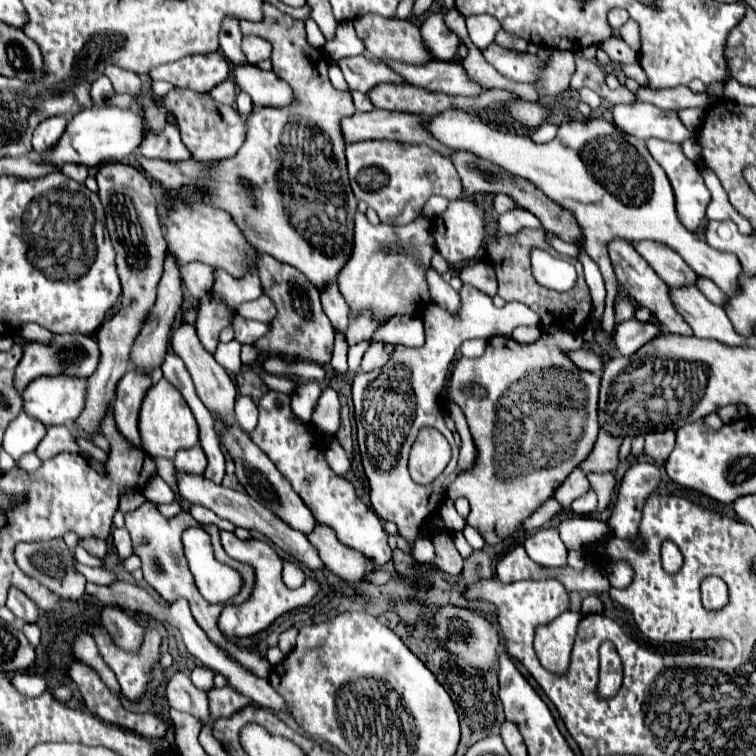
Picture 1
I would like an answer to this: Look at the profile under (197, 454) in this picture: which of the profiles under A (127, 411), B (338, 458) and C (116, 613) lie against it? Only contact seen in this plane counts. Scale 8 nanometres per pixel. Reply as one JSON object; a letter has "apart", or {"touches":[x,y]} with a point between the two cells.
{"A":"apart","B":"apart","C":"apart"}

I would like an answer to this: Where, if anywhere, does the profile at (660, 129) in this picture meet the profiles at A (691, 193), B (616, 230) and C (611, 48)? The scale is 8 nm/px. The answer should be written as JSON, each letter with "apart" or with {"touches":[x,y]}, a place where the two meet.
{"A":{"touches":[664,140]},"B":{"touches":[626,132]},"C":"apart"}

